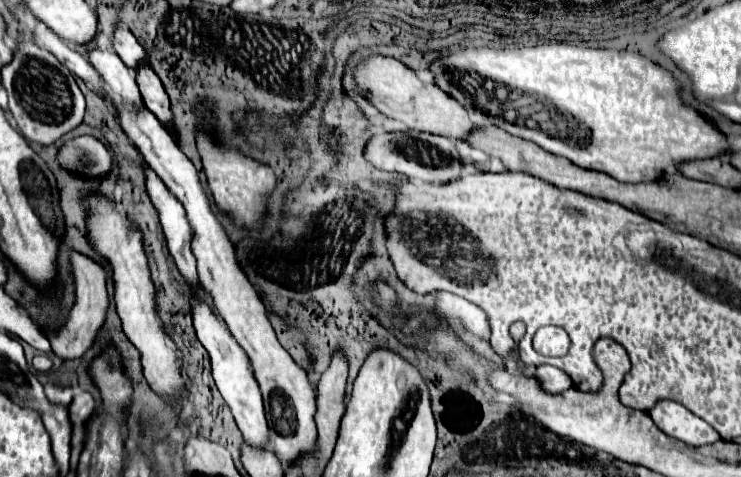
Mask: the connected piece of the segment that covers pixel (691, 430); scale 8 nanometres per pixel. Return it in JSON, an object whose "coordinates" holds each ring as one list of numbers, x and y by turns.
{"coordinates":[[660,401,650,411,650,417,658,425,660,431,692,447,712,445,718,439,716,429,712,429,706,421,702,421,692,411,688,411,684,405,678,405,674,401]]}

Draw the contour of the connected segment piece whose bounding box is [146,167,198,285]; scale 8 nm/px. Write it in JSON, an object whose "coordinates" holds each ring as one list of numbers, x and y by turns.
{"coordinates":[[146,167,146,185,148,185,148,195,154,203,154,207,160,213,160,223,164,229,164,235,168,239,168,249,170,255,174,257,180,273,186,277,190,285,198,285,198,273,196,273,196,259,190,251,190,237,192,229,186,221,184,207,176,197,170,195,170,191,164,187,164,183,156,177,156,173]]}

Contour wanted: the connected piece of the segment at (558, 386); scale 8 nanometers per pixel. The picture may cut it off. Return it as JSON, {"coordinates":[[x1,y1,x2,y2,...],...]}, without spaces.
{"coordinates":[[540,365,536,369,534,377,540,379,544,389,548,389,550,393,560,393,560,391,572,387,572,379,564,371,560,371,558,367,552,367,552,365]]}

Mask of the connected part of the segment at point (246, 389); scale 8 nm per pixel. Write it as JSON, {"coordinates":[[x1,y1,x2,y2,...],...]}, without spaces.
{"coordinates":[[192,299,192,313,194,313,192,317,194,317,194,329,198,335,198,341,206,347,206,351,210,353,210,359,212,359,212,377,216,381,216,387,222,393,224,401,230,405,232,415,244,435,244,441,248,445,258,447,258,449,268,449,270,447,270,431,266,425,262,395,260,395,254,375,248,369,246,351,236,343,236,339,230,335,224,321,212,313,212,309,206,301]]}

